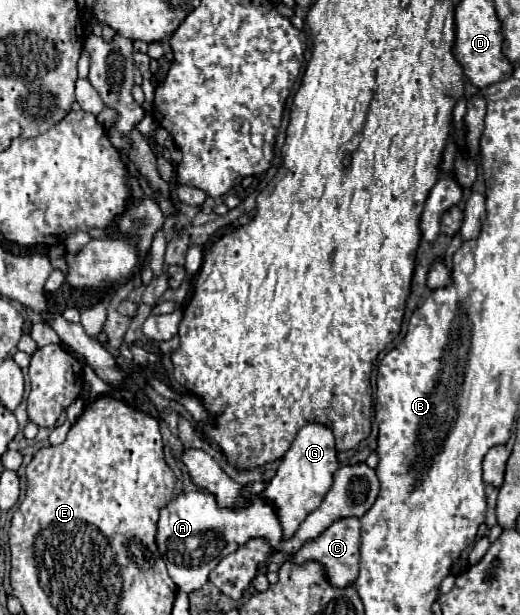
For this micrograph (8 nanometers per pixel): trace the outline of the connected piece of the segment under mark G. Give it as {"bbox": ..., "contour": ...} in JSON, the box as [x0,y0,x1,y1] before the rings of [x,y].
{"bbox":[261,423,337,539],"contour":[[[311,423],[299,429],[297,437],[293,439],[289,451],[281,459],[281,465],[275,473],[275,477],[265,485],[261,491],[261,499],[265,499],[269,505],[275,507],[277,519],[283,527],[283,539],[291,539],[301,525],[301,521],[319,507],[323,501],[327,489],[333,481],[333,471],[337,471],[337,451],[335,451],[335,439],[331,429],[319,423]]]}

